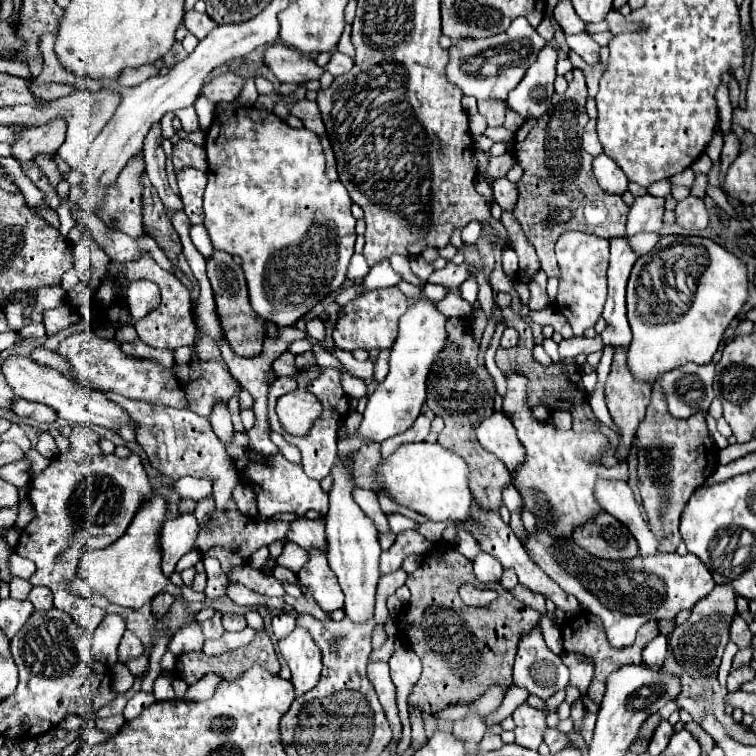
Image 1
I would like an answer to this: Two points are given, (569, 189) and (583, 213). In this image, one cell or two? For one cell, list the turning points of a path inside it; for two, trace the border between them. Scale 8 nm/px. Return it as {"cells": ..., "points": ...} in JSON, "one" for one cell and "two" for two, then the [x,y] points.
{"cells":"one","points":[[580,209]]}

